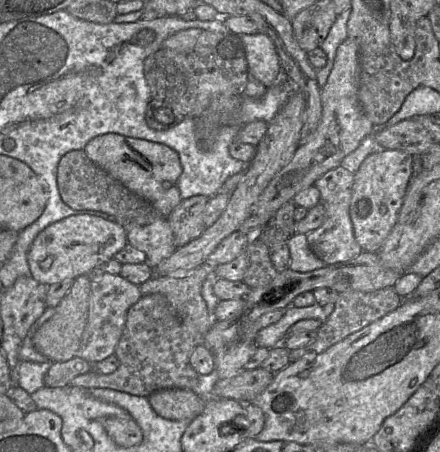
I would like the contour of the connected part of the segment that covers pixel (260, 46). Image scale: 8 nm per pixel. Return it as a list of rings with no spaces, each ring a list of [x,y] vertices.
[[[263,32],[256,34],[239,35],[244,43],[248,63],[249,77],[255,78],[266,88],[278,82],[281,78],[279,58],[271,39]]]

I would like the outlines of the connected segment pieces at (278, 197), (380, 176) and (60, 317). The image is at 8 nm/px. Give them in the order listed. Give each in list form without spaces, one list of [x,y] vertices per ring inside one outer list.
[[[347,37],[337,48],[333,67],[321,90],[322,115],[313,138],[298,147],[291,161],[270,181],[256,204],[254,215],[259,217],[263,224],[266,225],[275,212],[287,202],[292,201],[297,193],[314,185],[326,172],[340,166],[342,160],[352,153],[367,135],[374,131],[374,124],[365,115],[358,100],[359,74],[359,49],[356,42]]]
[[[401,150],[370,154],[354,174],[349,215],[354,236],[364,252],[377,253],[394,228],[412,179],[414,156]]]
[[[81,275],[74,282],[55,307],[55,313],[35,333],[33,344],[35,349],[52,361],[65,362],[79,357],[82,334],[84,332],[90,304],[91,284],[89,275]]]

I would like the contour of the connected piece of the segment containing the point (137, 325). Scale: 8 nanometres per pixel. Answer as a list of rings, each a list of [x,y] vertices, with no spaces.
[[[162,294],[142,296],[128,311],[121,339],[115,349],[120,361],[116,371],[102,374],[95,371],[79,375],[72,379],[69,386],[84,388],[109,388],[136,396],[149,397],[152,393],[168,388],[194,389],[198,384],[199,374],[190,364],[190,355],[195,348],[204,343],[201,334],[189,334],[180,319]]]

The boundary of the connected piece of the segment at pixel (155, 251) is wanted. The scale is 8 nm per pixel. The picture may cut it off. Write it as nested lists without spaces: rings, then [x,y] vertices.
[[[167,217],[127,231],[128,244],[146,254],[146,263],[153,269],[177,249]]]

